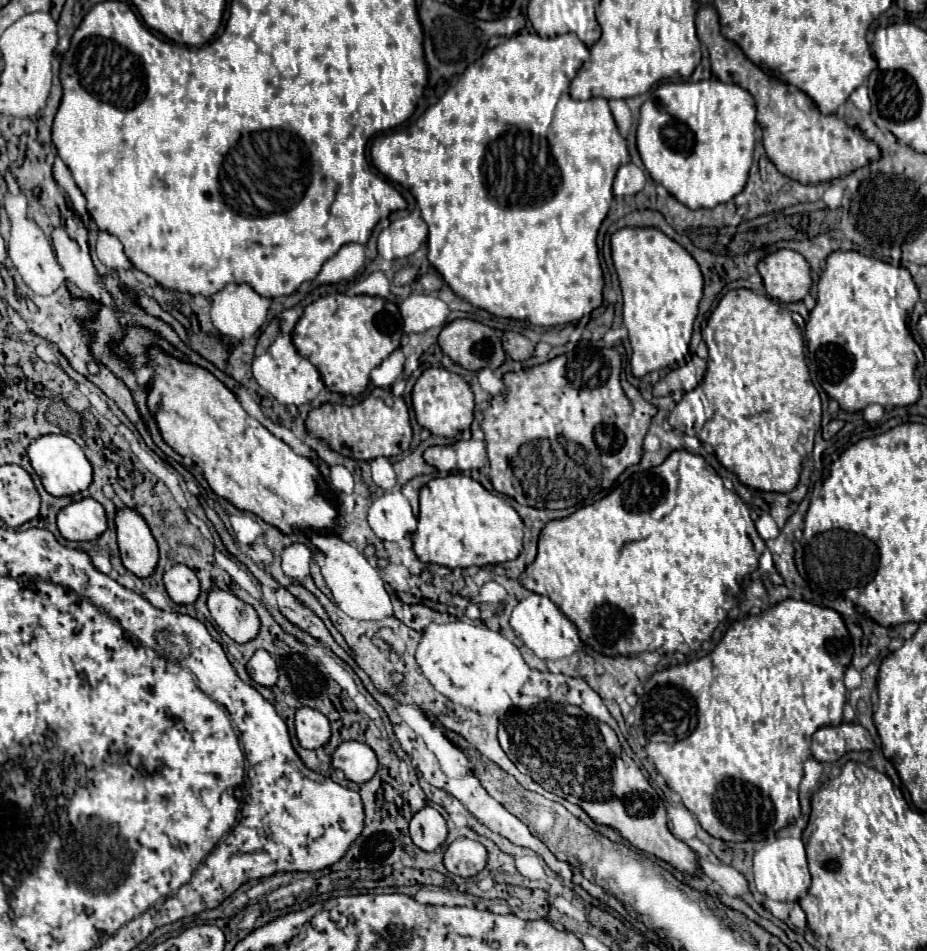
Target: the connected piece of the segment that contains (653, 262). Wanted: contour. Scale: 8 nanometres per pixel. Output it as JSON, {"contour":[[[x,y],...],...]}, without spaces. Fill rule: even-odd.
{"contour":[[[624,227],[612,235],[612,259],[620,279],[624,297],[624,325],[628,329],[632,345],[632,373],[642,377],[650,371],[658,371],[670,365],[680,365],[688,353],[692,337],[692,325],[698,315],[698,303],[702,299],[702,271],[696,259],[674,239],[654,227]]]}

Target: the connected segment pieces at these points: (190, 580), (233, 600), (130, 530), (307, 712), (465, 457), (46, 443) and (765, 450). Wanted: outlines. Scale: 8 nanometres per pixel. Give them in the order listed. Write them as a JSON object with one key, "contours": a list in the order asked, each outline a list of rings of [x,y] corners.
{"contours":[[[[174,565],[164,573],[164,585],[170,599],[178,605],[192,605],[200,597],[200,581],[186,565]]],[[[212,591],[208,609],[218,627],[236,643],[248,643],[260,633],[260,619],[252,605],[228,591]]],[[[134,509],[116,511],[118,545],[124,567],[136,577],[150,577],[158,565],[158,545],[146,521]]],[[[300,707],[296,711],[296,737],[304,749],[320,749],[330,741],[330,721],[324,713]]],[[[478,439],[456,441],[446,447],[430,447],[424,453],[424,461],[438,467],[438,463],[434,463],[434,451],[438,457],[440,449],[444,453],[440,469],[444,469],[444,471],[472,471],[472,469],[482,469],[488,463],[486,443],[478,441]]],[[[44,435],[30,443],[28,447],[30,463],[38,477],[42,479],[44,489],[54,497],[72,497],[86,491],[92,485],[92,465],[86,459],[82,447],[74,443],[68,435]]],[[[734,289],[712,310],[702,337],[708,348],[706,374],[702,383],[685,393],[676,404],[668,417],[669,424],[712,446],[718,461],[734,473],[740,483],[760,491],[792,491],[798,483],[808,445],[814,441],[816,425],[820,425],[822,403],[818,389],[810,381],[804,339],[790,311],[766,295],[758,295],[750,289]]]]}

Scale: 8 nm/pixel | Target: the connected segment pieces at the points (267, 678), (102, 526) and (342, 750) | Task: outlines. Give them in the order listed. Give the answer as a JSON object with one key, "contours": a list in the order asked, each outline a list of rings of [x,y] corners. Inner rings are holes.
{"contours":[[[[256,651],[252,655],[252,659],[248,661],[248,675],[264,687],[274,687],[278,683],[278,667],[274,663],[274,659],[264,653],[264,651]]],[[[80,499],[58,513],[58,529],[68,541],[94,541],[108,529],[104,507],[96,499]]],[[[348,741],[340,745],[332,755],[334,769],[344,771],[348,781],[354,783],[366,783],[370,781],[378,771],[378,759],[376,753],[358,741]]]]}

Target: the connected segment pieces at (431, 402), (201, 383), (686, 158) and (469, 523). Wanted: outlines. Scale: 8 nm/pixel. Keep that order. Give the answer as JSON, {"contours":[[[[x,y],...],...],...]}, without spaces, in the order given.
{"contours":[[[[430,367],[420,375],[412,389],[412,407],[416,413],[416,421],[432,435],[454,437],[456,433],[468,429],[472,423],[474,393],[460,375],[446,371],[444,367]]],[[[150,345],[148,359],[152,369],[150,391],[148,391],[148,409],[158,423],[162,439],[182,457],[190,457],[204,473],[208,485],[218,497],[228,499],[242,511],[258,515],[262,521],[278,527],[282,533],[292,531],[332,531],[336,521],[336,505],[326,495],[320,483],[320,471],[316,465],[298,453],[292,451],[282,439],[274,437],[260,421],[252,419],[238,397],[208,369],[176,359],[164,349]]],[[[716,77],[698,83],[662,83],[640,107],[638,151],[656,183],[662,183],[670,195],[690,209],[716,207],[736,197],[746,181],[754,153],[756,105],[754,97],[736,83],[724,83]]],[[[464,473],[436,477],[420,491],[418,529],[414,533],[414,551],[420,561],[466,569],[470,565],[486,567],[516,559],[522,549],[524,523],[503,495],[484,489],[476,479]]]]}

